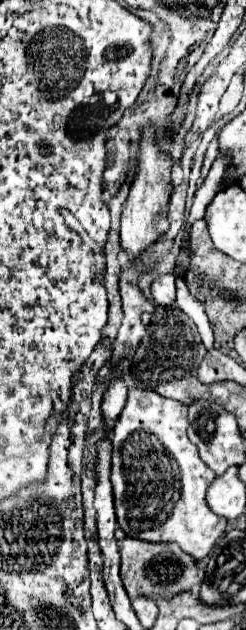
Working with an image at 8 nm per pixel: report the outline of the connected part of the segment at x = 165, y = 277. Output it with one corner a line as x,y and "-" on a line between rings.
160,274
150,284
152,298
160,306
174,306
176,302
176,278
174,274

